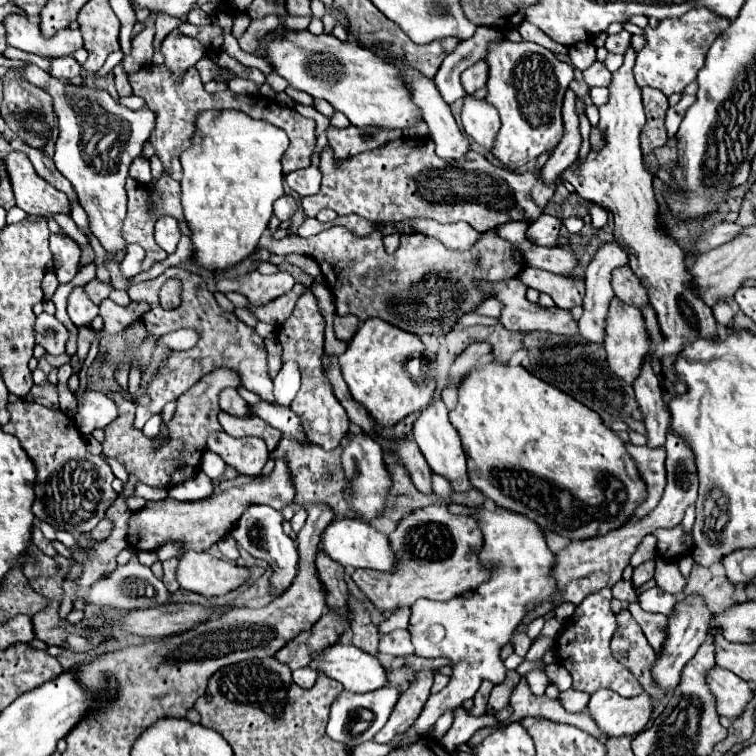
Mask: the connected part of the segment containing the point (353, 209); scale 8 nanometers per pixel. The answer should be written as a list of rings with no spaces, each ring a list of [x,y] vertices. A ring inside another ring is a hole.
[[[429,136],[397,138],[373,152],[361,152],[347,160],[335,160],[333,150],[325,148],[321,154],[321,174],[321,190],[301,202],[309,218],[315,218],[323,208],[331,208],[339,216],[359,214],[373,224],[405,222],[411,218],[431,218],[441,224],[465,220],[479,232],[515,220],[535,222],[557,186],[543,184],[535,168],[527,172],[497,168],[473,150],[459,160],[447,162],[435,154]],[[529,200],[535,204],[535,212],[527,212],[525,202]]]

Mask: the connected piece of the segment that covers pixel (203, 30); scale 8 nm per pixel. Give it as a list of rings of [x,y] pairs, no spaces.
[[[183,22],[179,26],[179,32],[185,36],[193,36],[195,40],[199,40],[207,52],[219,50],[223,46],[223,32],[219,26],[207,24],[207,26],[193,26],[189,22]]]

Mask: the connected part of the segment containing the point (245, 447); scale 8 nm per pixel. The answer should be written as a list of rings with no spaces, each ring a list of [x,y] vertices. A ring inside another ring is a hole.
[[[223,430],[209,436],[207,450],[221,454],[221,458],[225,458],[229,466],[237,468],[241,474],[247,476],[261,476],[265,462],[269,460],[269,450],[265,440],[257,436],[233,438]]]

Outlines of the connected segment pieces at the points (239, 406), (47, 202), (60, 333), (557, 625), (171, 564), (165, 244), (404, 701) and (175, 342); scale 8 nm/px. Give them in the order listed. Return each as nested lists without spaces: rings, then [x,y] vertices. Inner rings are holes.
[[[223,388],[219,394],[219,406],[221,406],[221,410],[225,410],[233,416],[239,416],[239,418],[253,416],[249,404],[239,396],[237,388]]]
[[[13,150],[5,154],[1,160],[7,166],[15,202],[21,210],[33,216],[49,216],[55,212],[69,214],[71,208],[67,196],[37,176],[33,164],[23,152]]]
[[[41,314],[37,318],[37,344],[41,344],[49,354],[63,354],[69,330],[49,314]]]
[[[551,616],[551,618],[547,618],[547,622],[545,622],[545,628],[543,628],[543,636],[551,636],[551,638],[557,638],[559,636],[559,632],[561,632],[561,622],[555,618],[555,616]]]
[[[171,558],[171,560],[165,560],[163,562],[163,582],[165,586],[169,586],[169,590],[177,592],[179,590],[179,584],[175,580],[175,568],[177,568],[177,558]]]
[[[161,216],[157,222],[155,222],[155,240],[157,244],[167,252],[175,252],[177,248],[177,242],[181,238],[181,228],[179,228],[179,222],[173,218],[173,216]]]
[[[417,672],[417,680],[411,682],[413,690],[407,690],[399,696],[399,702],[389,718],[389,722],[375,734],[375,742],[387,744],[393,736],[411,728],[411,724],[419,718],[427,698],[431,696],[431,680],[433,672]]]
[[[181,329],[157,338],[155,344],[170,344],[170,347],[178,347],[178,350],[189,350],[197,344],[199,335],[195,330]]]

